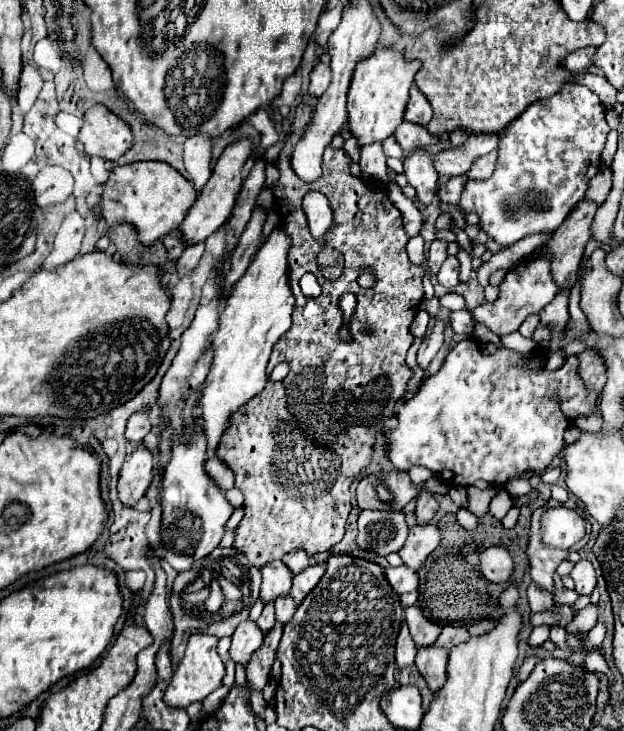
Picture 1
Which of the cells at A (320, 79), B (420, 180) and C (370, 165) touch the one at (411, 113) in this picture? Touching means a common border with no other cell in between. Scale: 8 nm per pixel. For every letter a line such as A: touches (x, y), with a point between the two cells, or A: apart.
A: apart
B: apart
C: apart

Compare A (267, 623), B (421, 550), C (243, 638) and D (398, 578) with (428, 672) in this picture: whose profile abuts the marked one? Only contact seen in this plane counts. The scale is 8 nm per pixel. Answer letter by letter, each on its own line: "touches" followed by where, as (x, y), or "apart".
A: apart
B: apart
C: apart
D: apart

